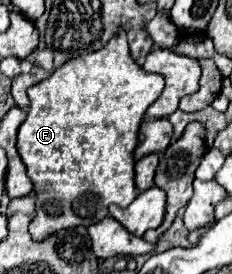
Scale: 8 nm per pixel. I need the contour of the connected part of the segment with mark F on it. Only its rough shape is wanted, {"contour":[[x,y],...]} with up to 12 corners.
{"contour":[[124,31],[28,89],[34,241],[138,195],[164,77]]}

